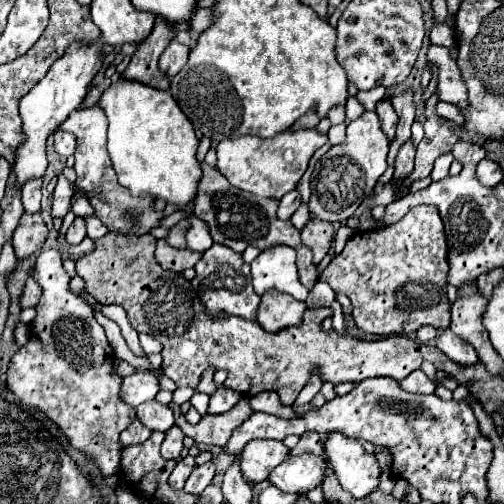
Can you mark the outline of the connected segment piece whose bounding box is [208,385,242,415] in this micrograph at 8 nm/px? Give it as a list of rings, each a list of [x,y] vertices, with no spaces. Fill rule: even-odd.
[[[218,387],[218,391],[210,397],[210,407],[208,407],[208,413],[226,413],[230,411],[238,401],[242,399],[242,395],[236,395],[236,391],[232,389],[226,389],[226,387]]]

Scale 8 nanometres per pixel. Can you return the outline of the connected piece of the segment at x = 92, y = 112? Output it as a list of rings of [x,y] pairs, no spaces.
[[[98,103],[92,105],[92,107],[86,107],[86,109],[76,109],[70,113],[70,117],[60,125],[60,129],[64,131],[70,131],[76,135],[76,165],[74,165],[74,171],[78,173],[78,179],[76,179],[76,187],[78,189],[84,189],[94,211],[96,211],[96,217],[110,229],[110,231],[120,231],[120,233],[134,233],[134,235],[144,235],[148,233],[152,227],[158,225],[158,221],[164,217],[160,211],[154,211],[152,205],[154,201],[146,195],[140,195],[140,197],[132,197],[132,193],[122,187],[116,179],[116,171],[110,163],[110,157],[108,157],[108,151],[106,151],[106,127],[108,127],[108,121],[106,121],[106,115],[104,111],[100,111]]]

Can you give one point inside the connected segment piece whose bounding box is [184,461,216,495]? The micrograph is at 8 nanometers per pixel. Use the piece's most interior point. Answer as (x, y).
(201, 477)

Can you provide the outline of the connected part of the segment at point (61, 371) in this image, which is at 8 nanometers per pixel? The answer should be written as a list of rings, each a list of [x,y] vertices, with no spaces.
[[[42,251],[32,277],[42,287],[42,299],[30,327],[30,341],[8,365],[6,387],[20,405],[42,411],[74,449],[98,465],[102,475],[116,475],[122,449],[118,435],[136,419],[136,409],[118,397],[122,379],[112,369],[112,347],[94,319],[94,309],[70,293],[60,251]]]

